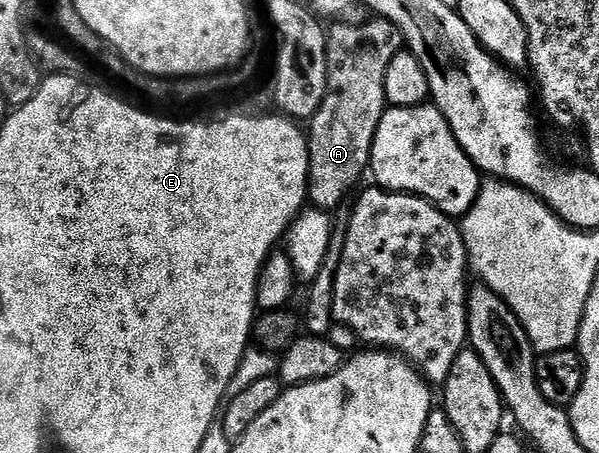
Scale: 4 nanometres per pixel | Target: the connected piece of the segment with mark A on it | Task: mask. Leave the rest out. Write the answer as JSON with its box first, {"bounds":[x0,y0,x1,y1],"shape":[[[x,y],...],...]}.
{"bounds":[306,16,398,211],"shape":[[[369,16],[369,21],[360,21],[357,25],[351,25],[353,22],[348,19],[341,20],[333,29],[327,30],[328,50],[326,51],[326,63],[328,64],[328,90],[322,99],[322,107],[318,107],[318,111],[312,117],[311,121],[306,125],[306,136],[308,139],[308,201],[317,209],[325,211],[336,211],[336,208],[344,201],[344,196],[355,187],[360,181],[363,173],[367,174],[370,169],[372,159],[372,144],[374,143],[374,135],[378,131],[378,123],[382,119],[386,108],[384,100],[384,75],[386,67],[390,65],[390,59],[398,52],[398,45],[392,42],[392,36],[395,38],[398,31],[392,26],[391,20],[387,17]]]}

